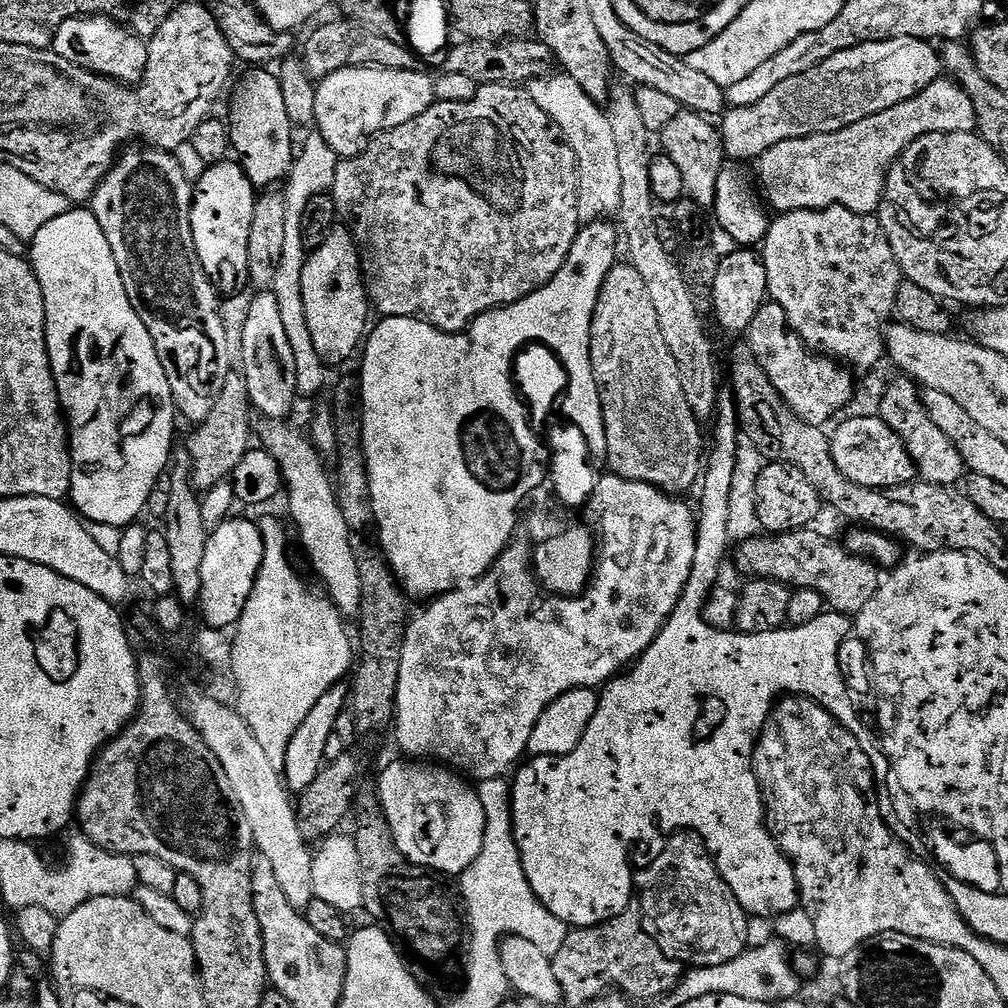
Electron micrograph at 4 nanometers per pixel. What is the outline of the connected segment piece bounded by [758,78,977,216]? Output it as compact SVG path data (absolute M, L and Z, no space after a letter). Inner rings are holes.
M951 78L935 80L926 90L882 114L862 118L846 130L794 138L770 146L758 158L758 184L762 196L777 213L803 208L829 208L837 204L867 216L875 213L884 196L884 180L892 163L918 138L935 132L976 132L974 102Z

